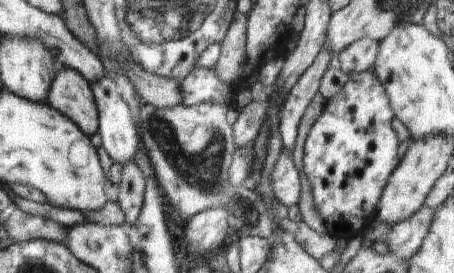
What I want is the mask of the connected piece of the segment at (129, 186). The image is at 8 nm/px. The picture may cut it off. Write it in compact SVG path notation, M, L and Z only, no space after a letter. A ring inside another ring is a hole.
M133 160L123 166L120 195L117 201L125 216L125 226L132 227L138 222L145 197L145 178Z

